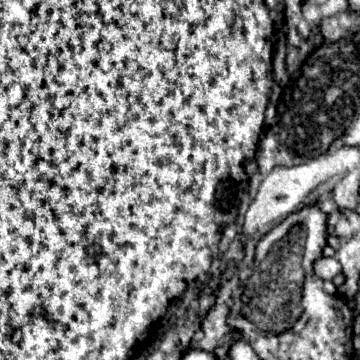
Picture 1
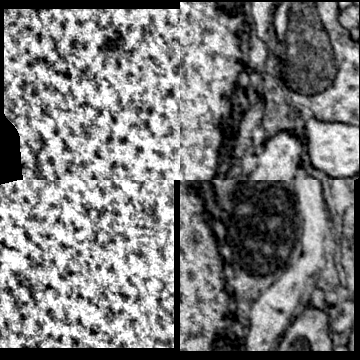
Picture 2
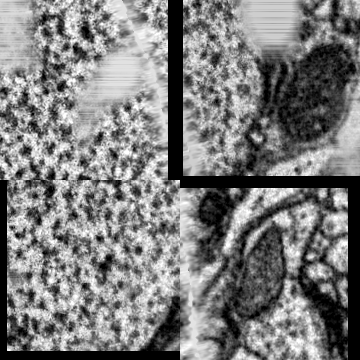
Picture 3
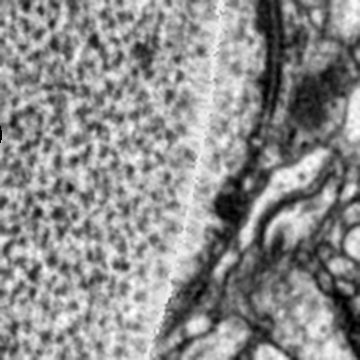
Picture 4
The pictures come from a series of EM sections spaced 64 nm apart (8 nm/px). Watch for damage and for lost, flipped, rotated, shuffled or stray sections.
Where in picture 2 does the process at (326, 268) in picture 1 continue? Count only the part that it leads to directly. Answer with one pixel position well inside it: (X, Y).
(351, 18)

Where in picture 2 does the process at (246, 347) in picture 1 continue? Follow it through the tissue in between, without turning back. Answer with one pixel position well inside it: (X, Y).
(341, 150)

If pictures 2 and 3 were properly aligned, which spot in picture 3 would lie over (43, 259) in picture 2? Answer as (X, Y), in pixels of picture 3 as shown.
(90, 48)

